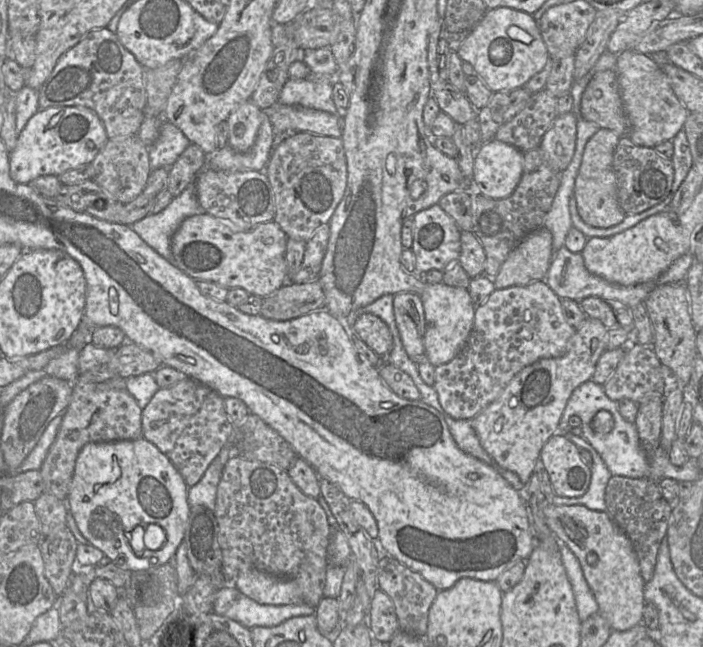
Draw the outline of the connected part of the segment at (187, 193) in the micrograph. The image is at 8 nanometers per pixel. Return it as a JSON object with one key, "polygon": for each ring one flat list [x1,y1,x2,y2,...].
{"polygon":[[190,184,163,211,155,215,149,214,130,227,147,245,173,262,172,236,186,218,204,213,197,198,195,184]]}

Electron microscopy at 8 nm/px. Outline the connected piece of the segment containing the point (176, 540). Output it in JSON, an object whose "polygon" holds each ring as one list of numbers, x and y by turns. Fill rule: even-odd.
{"polygon":[[143,437,135,440,88,443,80,450,67,495,68,510,83,537,103,552,111,562,130,572,146,572,169,561,184,539,189,516,188,486,171,461,151,442],[138,525,159,525,165,532,166,541,158,550,145,549,143,556,134,554,125,533]]}

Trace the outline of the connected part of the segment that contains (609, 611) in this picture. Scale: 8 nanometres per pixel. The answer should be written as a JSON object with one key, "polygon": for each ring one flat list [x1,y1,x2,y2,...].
{"polygon":[[547,503,545,522,556,538,563,541,577,557,584,577,599,606,599,613,607,620,612,631,626,631,643,623,644,587,639,561,633,544,626,533,610,518,607,512,594,511,583,505,557,506]]}

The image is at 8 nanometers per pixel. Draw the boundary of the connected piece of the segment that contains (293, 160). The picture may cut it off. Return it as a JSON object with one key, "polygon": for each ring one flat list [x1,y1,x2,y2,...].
{"polygon":[[298,132,286,138,273,150,270,160,266,166,265,173,270,181,270,184,272,185,275,194,276,214,274,221,279,224,279,226,286,233,288,238,301,240,307,243,322,225,328,224,330,222,333,213,335,212,338,204,344,196,347,186,347,161,343,146,343,140,341,138,321,136,310,132]]}

